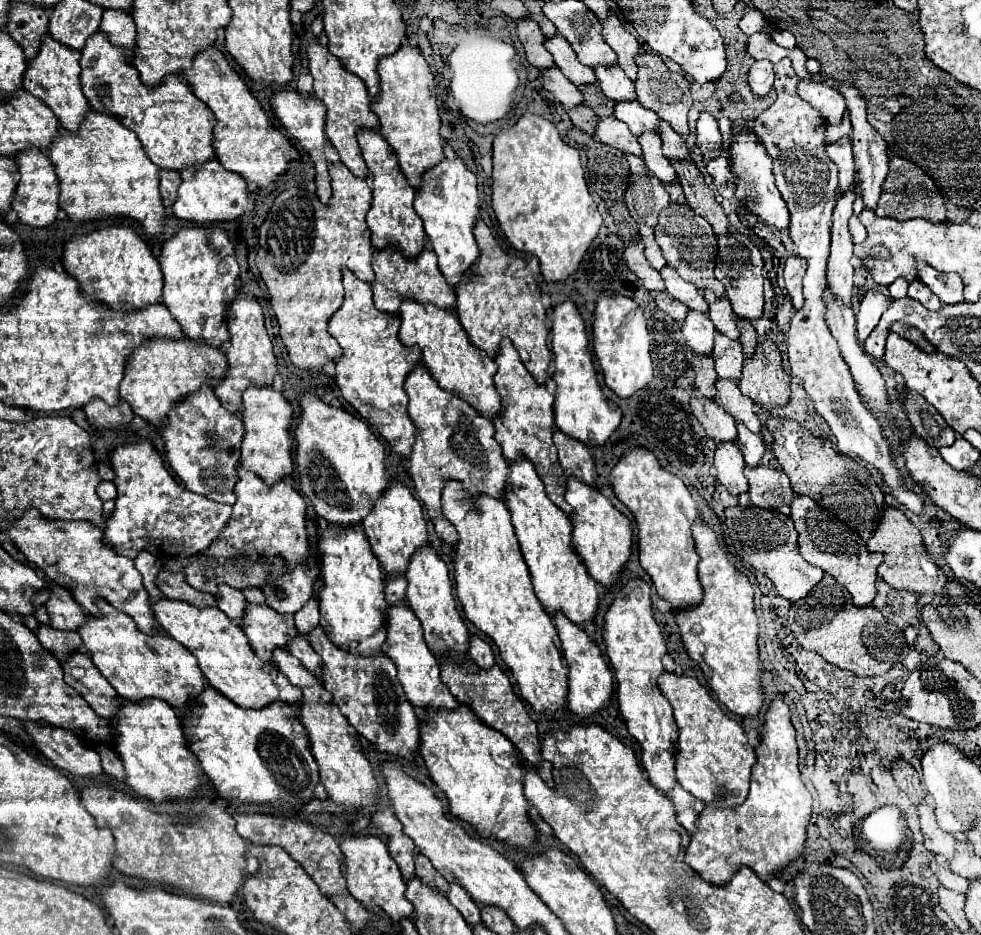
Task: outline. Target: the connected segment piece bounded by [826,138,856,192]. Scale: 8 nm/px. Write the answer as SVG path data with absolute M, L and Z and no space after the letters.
M840 138L834 144L826 146L828 156L840 170L840 192L846 192L854 184L854 158L852 158L852 144L850 138Z

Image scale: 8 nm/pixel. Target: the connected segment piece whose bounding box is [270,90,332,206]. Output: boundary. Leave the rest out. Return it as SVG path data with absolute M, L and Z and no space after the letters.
M290 90L276 92L270 102L272 102L272 108L274 108L278 122L288 130L288 134L298 142L298 146L312 158L314 168L316 168L316 188L318 188L316 194L318 194L320 202L324 202L328 206L328 202L332 198L332 186L330 186L330 174L328 174L328 160L324 156L324 148L326 148L326 136L324 136L326 108L322 106L322 102L316 96L304 98L298 92L290 92Z

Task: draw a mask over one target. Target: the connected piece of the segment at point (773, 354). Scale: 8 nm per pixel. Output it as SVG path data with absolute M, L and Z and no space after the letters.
M762 340L752 358L744 360L738 386L766 410L788 404L790 376L784 372L778 346L772 340Z

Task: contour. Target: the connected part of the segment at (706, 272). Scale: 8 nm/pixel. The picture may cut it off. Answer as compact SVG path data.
M670 202L664 210L658 214L658 224L654 228L654 236L658 246L664 252L666 262L676 268L676 272L696 284L700 290L712 290L714 294L724 294L724 286L714 278L714 264L716 264L716 236L712 232L712 226L698 214L688 204L674 204Z

